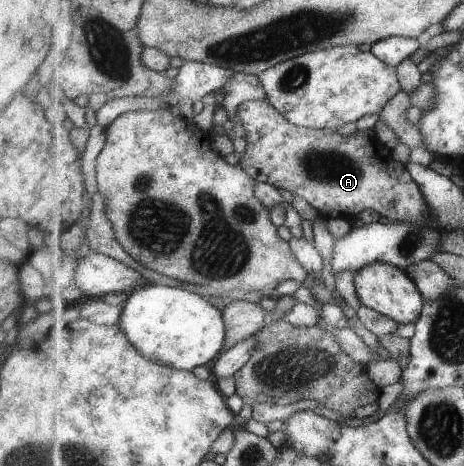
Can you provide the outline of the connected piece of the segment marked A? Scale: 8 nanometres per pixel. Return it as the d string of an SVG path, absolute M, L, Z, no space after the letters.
M268 100L242 101L242 103L238 104L236 113L239 116L239 120L246 133L246 147L240 157L240 164L248 173L250 173L250 175L252 175L252 177L254 177L254 179L256 179L256 181L262 181L280 189L286 189L286 191L289 191L294 196L307 200L307 202L326 219L334 219L334 217L352 219L357 218L363 211L375 210L382 220L390 221L392 223L428 223L428 221L430 221L430 205L428 205L428 200L424 197L425 193L422 191L420 184L416 183L416 180L412 177L406 164L404 165L400 163L400 161L396 161L396 159L392 157L392 149L380 142L374 129L368 129L368 131L357 130L357 133L354 133L354 135L343 136L337 133L337 129L312 129L300 127L294 123L290 123L287 116L282 115L282 113L280 113L280 111L278 111L278 109L276 109Z

